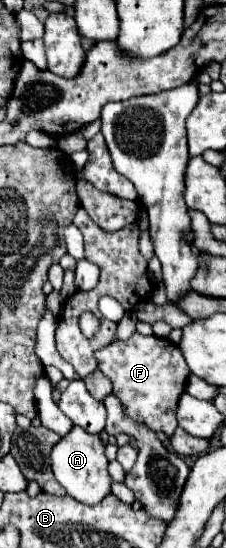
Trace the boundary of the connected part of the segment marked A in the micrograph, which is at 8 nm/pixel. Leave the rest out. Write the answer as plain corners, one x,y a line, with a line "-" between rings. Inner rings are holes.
73,426
73,430
67,434
67,438
61,438
61,442
53,446
51,460
53,460
55,478
63,484
67,494
71,498
75,498
77,502
95,506
107,494
111,494
111,476
107,472
109,462
105,458
105,446
97,434
87,434
83,428

